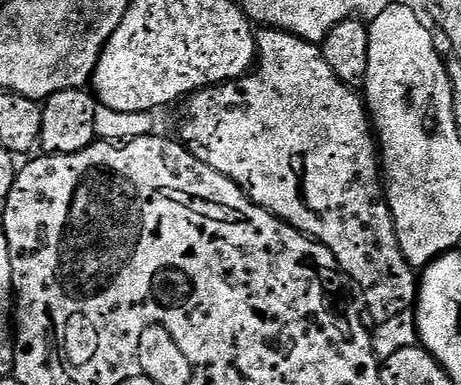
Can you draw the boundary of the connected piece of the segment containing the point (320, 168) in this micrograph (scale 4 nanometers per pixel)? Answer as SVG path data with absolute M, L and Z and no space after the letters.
M265 28L257 34L257 52L257 60L250 73L244 74L234 82L223 82L220 86L206 86L205 89L196 90L191 95L187 102L189 107L185 110L185 119L181 122L181 135L179 135L181 145L191 152L191 156L195 156L195 160L215 168L215 172L230 178L255 205L262 206L276 218L283 219L288 226L294 226L300 234L308 234L317 242L322 242L333 253L335 260L341 265L341 271L349 277L350 283L363 295L364 313L368 317L370 314L374 323L391 320L391 316L399 316L399 312L410 309L416 303L419 278L414 267L410 266L401 251L389 199L383 185L383 170L379 165L379 146L375 141L375 131L362 95L354 87L343 84L343 80L339 80L339 76L331 72L327 60L321 54L321 47L316 42L308 42L299 36L288 34L285 30Z

